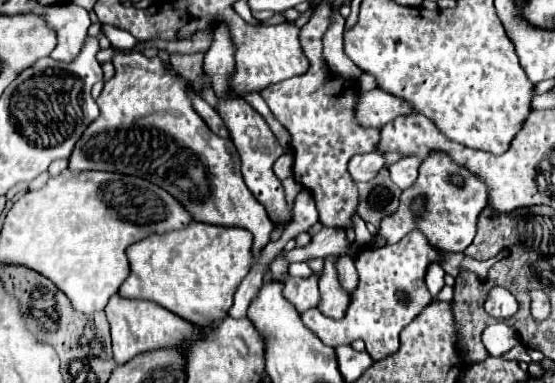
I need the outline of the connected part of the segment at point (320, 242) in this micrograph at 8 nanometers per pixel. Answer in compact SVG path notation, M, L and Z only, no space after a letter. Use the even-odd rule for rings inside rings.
M322 229L318 231L310 245L306 247L294 247L292 251L282 251L280 255L288 261L288 263L294 262L307 262L310 257L330 257L330 255L344 255L348 253L348 249L352 247L352 243L348 241L346 233L342 229Z

